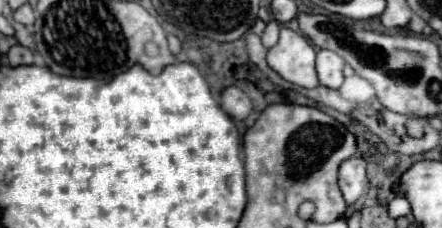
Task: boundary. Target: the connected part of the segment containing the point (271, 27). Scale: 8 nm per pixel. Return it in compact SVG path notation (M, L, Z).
M269 21L269 23L267 23L267 27L265 27L263 35L261 35L261 41L263 41L263 45L265 45L267 49L277 43L277 39L279 39L279 29L281 29L281 27L279 27L277 21Z

